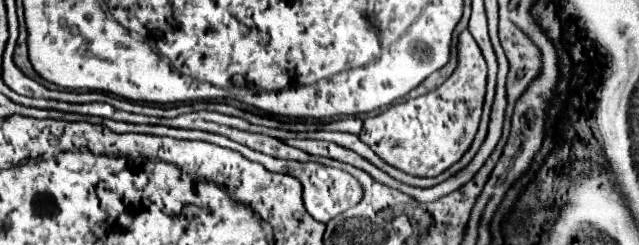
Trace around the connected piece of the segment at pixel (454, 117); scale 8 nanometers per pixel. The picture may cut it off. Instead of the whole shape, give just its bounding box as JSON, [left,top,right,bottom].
[358,29,486,177]

